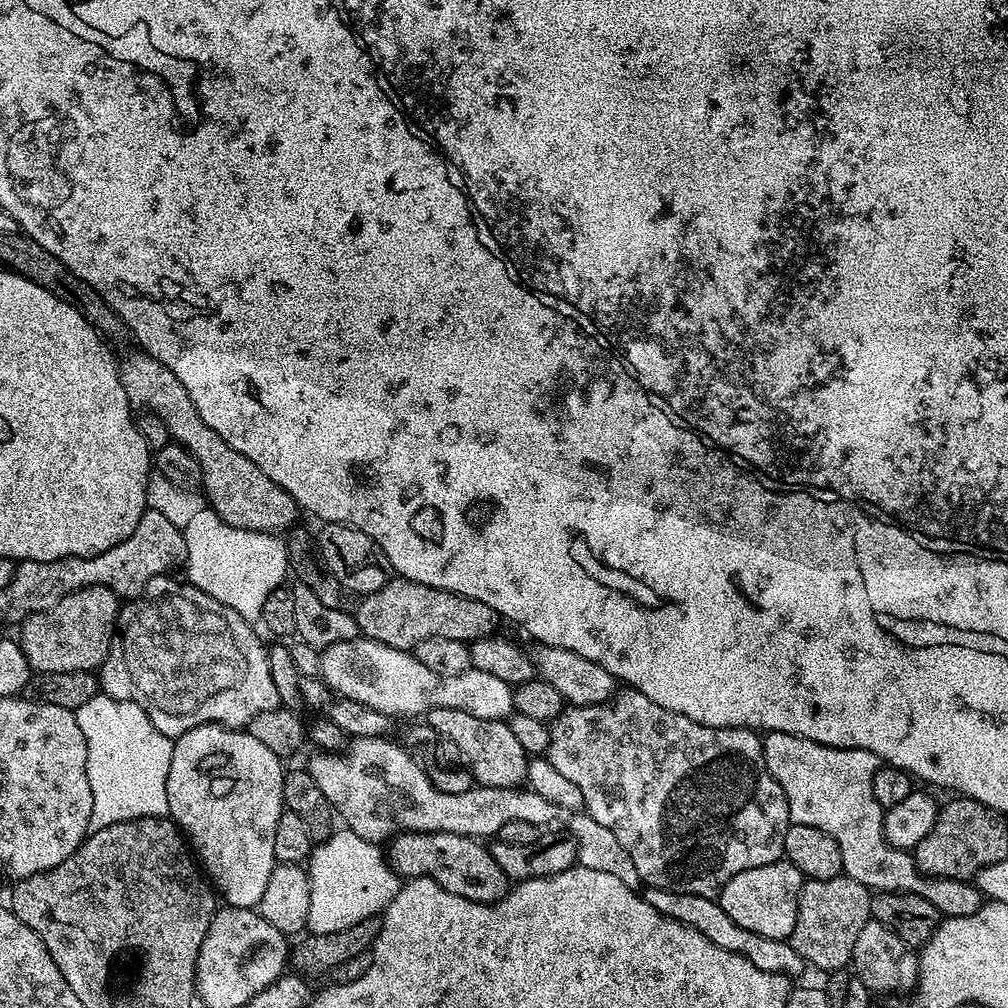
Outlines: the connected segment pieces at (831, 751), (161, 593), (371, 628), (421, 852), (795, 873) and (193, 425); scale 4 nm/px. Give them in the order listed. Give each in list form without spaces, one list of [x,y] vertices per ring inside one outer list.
[[[769,732],[763,737],[762,749],[764,751],[763,767],[769,776],[780,785],[781,791],[784,792],[784,798],[788,803],[788,819],[791,823],[801,824],[802,826],[814,826],[818,830],[822,830],[826,834],[830,834],[830,838],[834,838],[834,842],[838,842],[838,850],[842,854],[842,866],[844,867],[843,875],[849,876],[852,880],[857,880],[866,885],[873,893],[877,892],[912,892],[918,894],[922,898],[926,898],[937,910],[941,917],[949,916],[965,916],[966,914],[974,914],[974,910],[980,908],[983,903],[983,896],[976,889],[975,883],[971,881],[958,879],[942,879],[940,877],[930,877],[917,867],[913,853],[903,848],[894,847],[884,836],[884,814],[885,809],[880,807],[880,803],[874,798],[874,774],[882,767],[882,762],[874,754],[870,754],[870,750],[858,750],[857,748],[831,748],[825,744],[819,744],[813,740],[807,740],[801,736],[794,734],[786,734],[785,732]]]
[[[168,574],[150,578],[148,587],[142,593],[142,598],[129,599],[121,607],[120,617],[116,620],[116,637],[112,639],[108,656],[98,669],[100,692],[106,696],[113,696],[115,700],[129,700],[142,706],[142,710],[150,718],[150,722],[154,722],[154,726],[158,726],[158,730],[162,730],[162,734],[173,738],[186,734],[203,724],[218,724],[233,730],[240,730],[258,714],[281,707],[282,700],[280,700],[279,688],[281,685],[274,678],[270,678],[268,648],[266,644],[260,641],[261,633],[259,631],[256,633],[252,629],[255,627],[249,621],[243,620],[237,612],[230,610],[230,606],[222,606],[222,602],[210,598],[210,594],[198,590],[194,585],[187,582],[179,584],[178,581],[171,580],[172,578]]]
[[[393,578],[386,582],[386,586],[382,586],[382,590],[367,593],[361,600],[364,601],[357,603],[354,608],[357,629],[367,639],[377,640],[391,648],[414,650],[418,642],[426,642],[426,638],[435,636],[471,642],[497,631],[498,614],[486,606],[486,602],[478,602],[474,598],[459,596],[413,580]]]
[[[401,832],[392,837],[386,848],[386,855],[393,868],[404,878],[418,876],[431,876],[438,886],[450,890],[450,894],[458,894],[467,900],[482,902],[483,904],[495,904],[496,901],[507,896],[510,891],[508,875],[494,862],[491,851],[483,848],[479,839],[471,836],[459,836],[449,832]]]
[[[781,858],[773,864],[754,866],[734,874],[734,878],[726,881],[720,889],[718,903],[731,920],[742,926],[742,930],[775,940],[788,940],[794,930],[800,887],[804,885],[805,879],[794,865]]]
[[[135,350],[123,361],[119,361],[122,390],[126,390],[126,398],[133,409],[153,412],[166,424],[169,437],[181,444],[196,459],[202,477],[202,492],[206,497],[207,507],[222,518],[230,526],[238,526],[255,532],[284,534],[293,527],[298,513],[298,505],[293,496],[279,488],[269,476],[262,474],[250,458],[238,454],[194,410],[194,402],[190,402],[190,394],[186,394],[186,386],[143,350]]]

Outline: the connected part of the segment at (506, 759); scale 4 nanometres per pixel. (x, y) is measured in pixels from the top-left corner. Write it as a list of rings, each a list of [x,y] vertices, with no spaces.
[[[431,708],[426,713],[426,723],[437,737],[452,739],[453,746],[464,755],[463,763],[477,785],[514,788],[527,781],[529,753],[524,751],[522,742],[514,738],[505,721],[474,718],[474,714],[466,714],[458,708]]]

